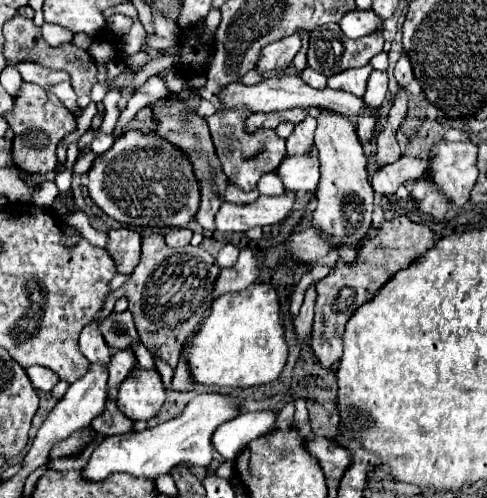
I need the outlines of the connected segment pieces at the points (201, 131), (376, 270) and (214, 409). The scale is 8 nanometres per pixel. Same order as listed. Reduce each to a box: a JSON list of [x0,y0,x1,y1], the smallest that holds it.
[[154,98,228,230],[312,214,434,368],[82,394,240,482]]

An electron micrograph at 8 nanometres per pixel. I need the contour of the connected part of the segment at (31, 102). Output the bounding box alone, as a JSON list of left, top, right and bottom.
[2,84,76,174]

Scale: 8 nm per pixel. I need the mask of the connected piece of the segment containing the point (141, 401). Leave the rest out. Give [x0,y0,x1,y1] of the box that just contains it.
[116,366,166,420]

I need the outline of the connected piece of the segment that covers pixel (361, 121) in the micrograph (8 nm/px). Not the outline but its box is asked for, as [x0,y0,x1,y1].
[358,112,376,144]

